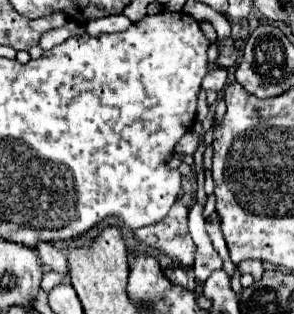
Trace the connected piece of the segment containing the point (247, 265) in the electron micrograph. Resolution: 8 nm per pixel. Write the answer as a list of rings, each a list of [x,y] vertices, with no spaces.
[[[244,260],[238,264],[238,268],[240,268],[240,272],[250,272],[254,276],[254,280],[262,278],[262,272],[264,272],[260,260]]]

